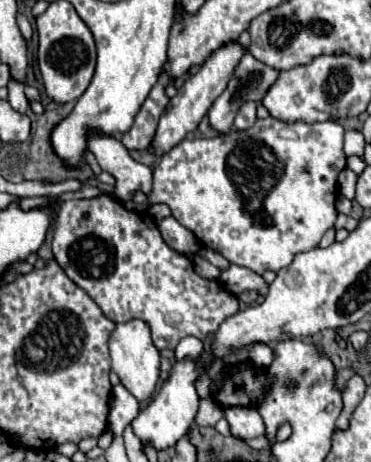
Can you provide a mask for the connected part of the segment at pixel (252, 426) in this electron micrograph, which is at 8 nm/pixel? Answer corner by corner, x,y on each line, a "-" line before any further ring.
226,407
224,417
228,419
234,437
252,439
264,435
264,421
254,407

